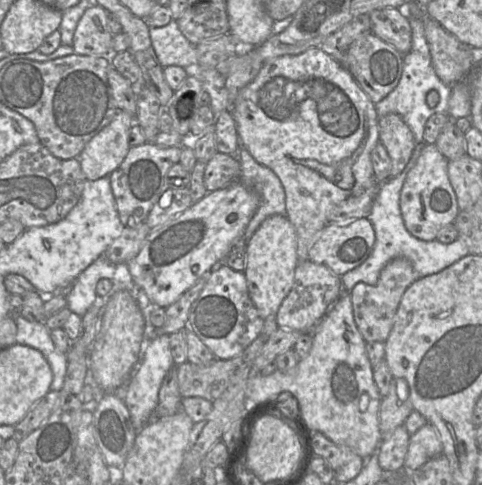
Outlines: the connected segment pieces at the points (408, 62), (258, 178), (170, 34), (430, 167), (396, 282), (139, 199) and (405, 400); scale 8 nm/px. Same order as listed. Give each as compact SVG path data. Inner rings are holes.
M411 16L409 23L412 32L411 48L403 55L403 69L400 80L385 98L375 104L375 110L379 118L387 114L399 115L410 128L416 144L419 144L424 142L424 126L428 118L433 114L448 114L451 86L444 84L435 73L425 37L423 19L419 16ZM432 90L439 94L439 102L434 108L430 108L426 103L426 96Z
M239 148L235 156L240 163L237 180L253 190L259 198L258 208L243 235L245 241L248 241L269 216L286 216L285 191L278 176L271 169L259 164L247 149Z
M172 18L163 27L150 27L149 33L153 49L163 68L197 65L195 46L181 33L176 20Z
M435 144L424 145L415 165L407 173L399 205L406 229L417 239L436 240L441 228L453 224L460 210L448 177L448 160Z
M397 257L389 261L381 270L375 285L363 282L357 283L349 292L355 324L365 342L384 342L387 340L393 327L400 300L406 289L419 275L414 270L410 261Z
M145 142L130 147L123 162L109 175L119 218L125 227L136 227L146 221L153 205L170 187L166 174L172 165L179 163L180 156L181 146L158 147Z
M393 377L389 393L381 398L379 429L381 441L403 425L413 407L409 399L409 386L404 378Z

